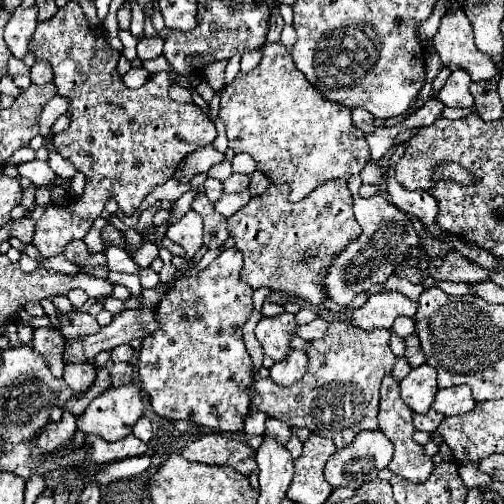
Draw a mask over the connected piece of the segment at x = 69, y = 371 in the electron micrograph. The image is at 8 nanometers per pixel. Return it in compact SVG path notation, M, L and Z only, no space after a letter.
M77 363L77 365L67 365L63 379L65 383L75 391L83 393L87 391L97 377L97 367L93 363Z

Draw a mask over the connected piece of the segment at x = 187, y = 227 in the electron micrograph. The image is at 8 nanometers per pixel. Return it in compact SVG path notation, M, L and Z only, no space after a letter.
M193 209L187 211L179 221L167 227L167 237L173 243L181 245L187 257L193 257L203 245L203 223L199 219L199 213L195 213Z

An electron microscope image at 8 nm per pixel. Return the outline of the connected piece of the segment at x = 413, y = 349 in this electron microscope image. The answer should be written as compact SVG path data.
M411 333L411 335L405 337L405 357L407 357L411 367L417 367L417 365L425 363L425 355L421 351L421 343L419 343L417 333Z

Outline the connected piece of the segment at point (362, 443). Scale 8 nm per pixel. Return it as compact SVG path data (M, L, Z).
M363 431L359 433L353 443L349 443L345 449L335 451L327 465L325 465L325 479L329 481L331 487L349 487L349 489L357 489L363 483L369 483L377 477L377 473L381 469L385 469L393 457L393 443L391 439L387 439L381 431Z

